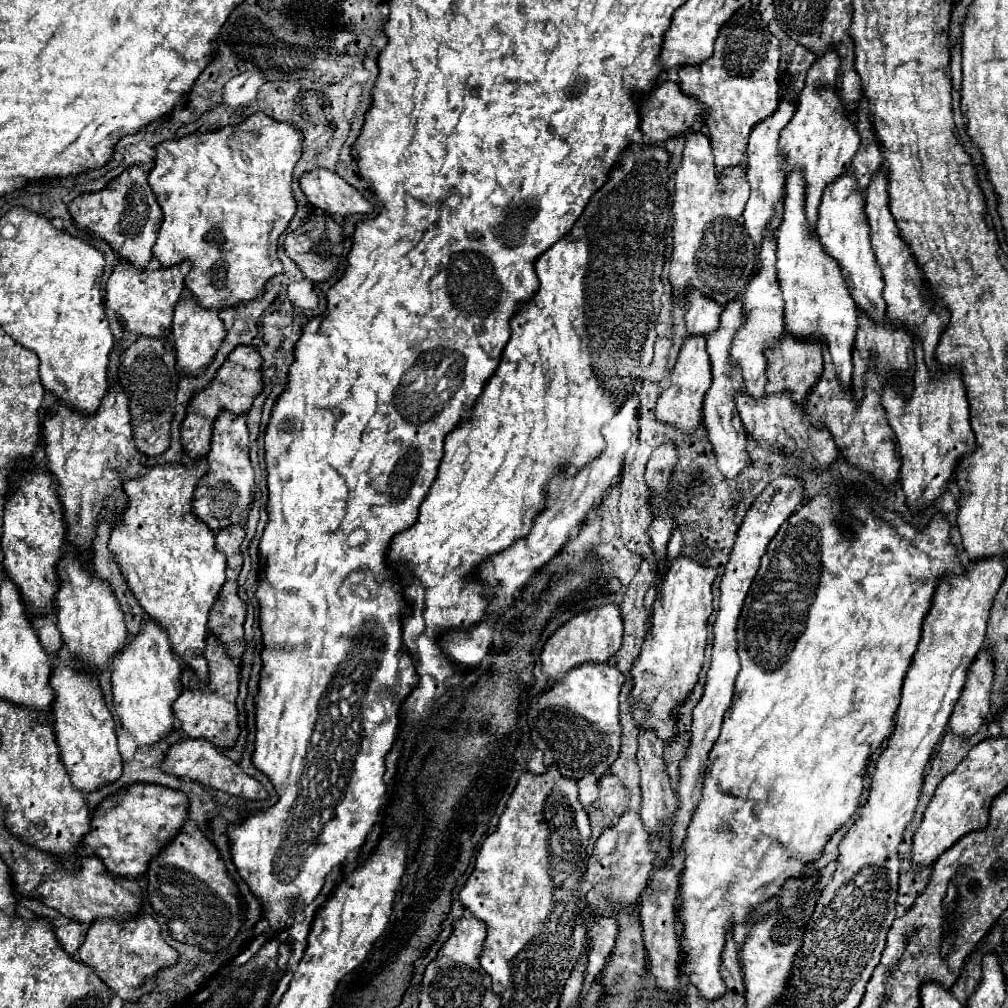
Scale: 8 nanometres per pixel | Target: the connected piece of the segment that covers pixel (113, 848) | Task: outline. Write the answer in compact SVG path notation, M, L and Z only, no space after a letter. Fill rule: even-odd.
M132 784L128 792L106 798L92 816L92 828L82 844L102 858L108 872L122 878L144 876L158 852L174 840L188 820L188 794L158 784Z

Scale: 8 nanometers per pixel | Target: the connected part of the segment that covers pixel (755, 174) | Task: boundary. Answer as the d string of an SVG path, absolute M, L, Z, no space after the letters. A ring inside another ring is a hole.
M782 100L780 108L764 122L760 122L752 134L750 134L750 142L748 142L748 182L750 182L750 198L746 202L744 208L744 220L746 220L746 230L752 236L754 244L756 244L756 252L760 250L760 240L762 240L762 230L764 224L768 224L768 220L772 218L774 206L780 202L782 190L784 190L784 174L780 172L780 164L784 160L784 156L780 156L780 148L778 148L778 136L780 130L790 122L790 118L794 116L794 104Z

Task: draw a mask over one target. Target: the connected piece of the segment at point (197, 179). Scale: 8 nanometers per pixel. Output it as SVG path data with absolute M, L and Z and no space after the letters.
M254 114L250 118L246 118L240 126L236 128L224 128L218 132L208 132L208 134L192 134L180 140L168 140L156 146L156 160L154 160L154 168L148 176L148 182L152 186L152 192L156 194L156 200L162 208L162 228L158 232L158 240L154 244L154 258L160 262L162 268L170 268L176 266L180 262L190 262L192 270L186 276L186 288L190 290L190 294L194 296L194 300L202 306L202 308L216 308L216 310L224 310L224 308L236 308L244 302L250 302L258 296L264 294L266 290L266 282L274 276L278 276L282 272L282 262L276 256L278 250L278 238L280 234L288 228L290 220L296 214L296 200L292 196L292 170L296 166L296 162L302 156L302 136L300 132L296 132L296 128L292 128L290 124L278 124L276 120L272 120L270 116Z

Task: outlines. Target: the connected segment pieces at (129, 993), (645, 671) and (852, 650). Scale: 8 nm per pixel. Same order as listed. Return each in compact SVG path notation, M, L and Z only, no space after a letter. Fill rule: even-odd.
M140 914L138 918L124 922L100 918L90 926L86 942L80 948L80 960L88 964L118 998L126 1002L136 1002L142 994L148 994L148 984L156 984L156 974L176 966L178 958L180 954L162 940L158 922L148 914Z
M676 558L668 568L652 610L650 630L644 638L642 652L632 666L632 714L640 730L654 730L662 742L674 742L680 734L678 708L688 700L698 682L704 664L706 626L712 614L714 568L696 564L690 558Z
M850 492L844 498L844 504L848 506L848 514L854 518L852 522L852 536L848 536L840 526L834 522L836 504L830 502L826 494L818 494L812 500L808 500L796 514L792 514L776 534L776 540L768 546L768 552L764 554L760 572L756 574L756 580L752 582L752 588L746 596L746 604L740 614L738 622L738 656L740 656L740 672L734 686L734 698L730 708L724 714L722 732L718 740L714 742L708 762L706 762L706 776L704 776L704 788L702 788L702 800L698 808L692 814L690 826L686 830L686 838L682 842L684 848L684 872L682 872L682 884L680 884L680 922L682 922L682 934L680 934L680 948L682 948L682 964L680 964L680 976L682 986L676 988L674 998L678 1002L686 1000L686 984L694 984L698 988L698 994L704 1000L718 1000L726 994L724 980L720 976L720 956L726 944L726 936L732 930L732 926L746 922L750 914L768 900L768 896L780 894L782 886L790 878L800 878L806 874L806 866L816 862L822 856L822 850L830 836L844 826L852 814L858 808L860 794L864 788L864 776L866 766L870 760L870 754L874 754L884 740L892 734L894 728L894 714L900 704L900 692L904 676L912 664L914 650L920 642L922 634L922 620L928 614L932 594L936 590L936 584L940 576L944 574L962 574L962 564L958 560L958 548L950 546L948 534L950 524L942 518L942 514L934 516L934 520L928 524L926 530L918 532L908 522L904 522L900 516L896 516L892 522L886 522L884 518L876 518L864 496Z

